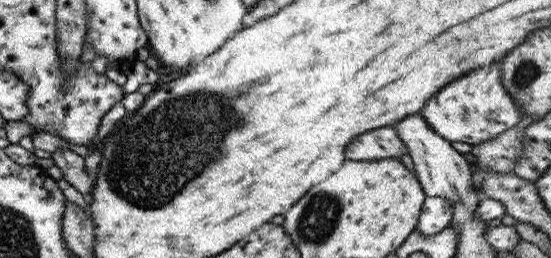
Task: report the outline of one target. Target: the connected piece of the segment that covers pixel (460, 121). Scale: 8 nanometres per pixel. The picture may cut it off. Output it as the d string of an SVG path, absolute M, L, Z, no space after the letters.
M481 60L481 66L477 70L471 70L463 78L453 80L435 96L428 98L419 113L425 124L429 124L429 129L450 144L459 142L473 146L496 138L498 134L515 126L523 116L519 106L501 86L497 66L500 62L501 60Z

